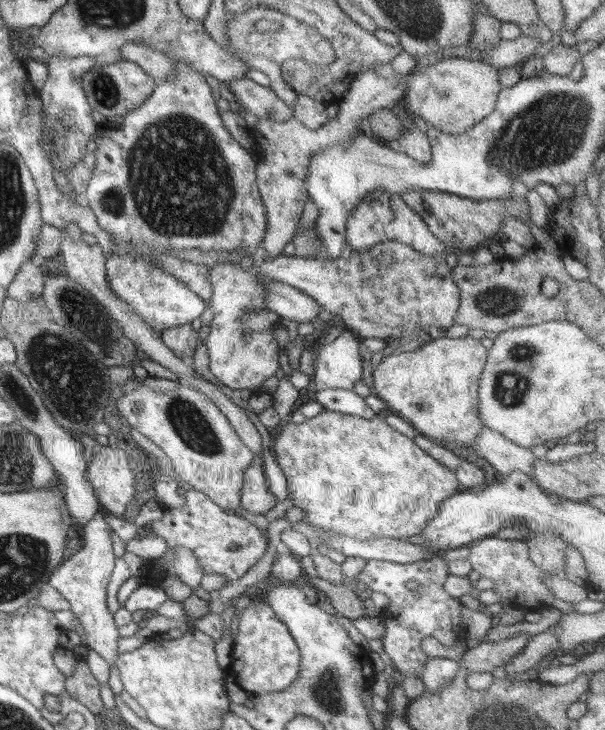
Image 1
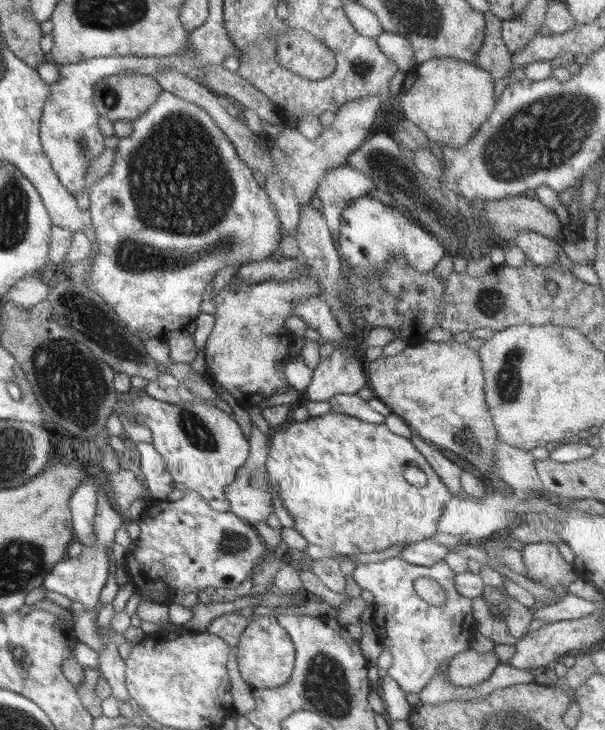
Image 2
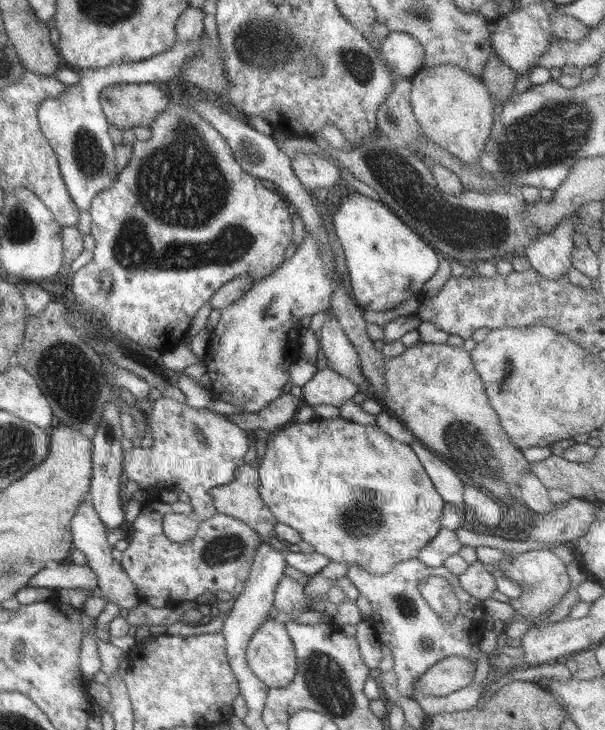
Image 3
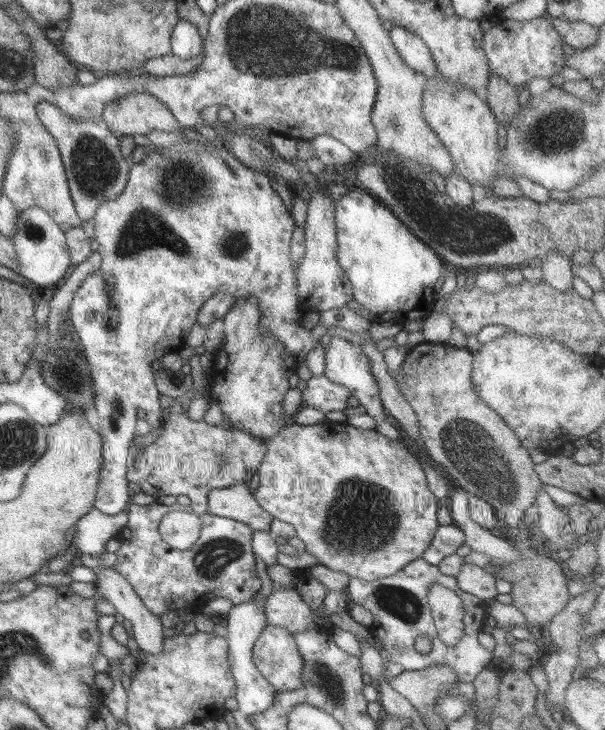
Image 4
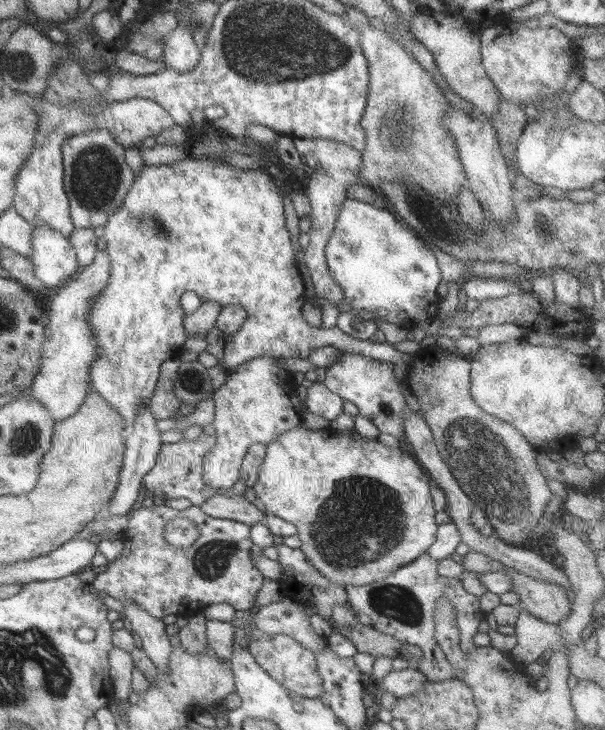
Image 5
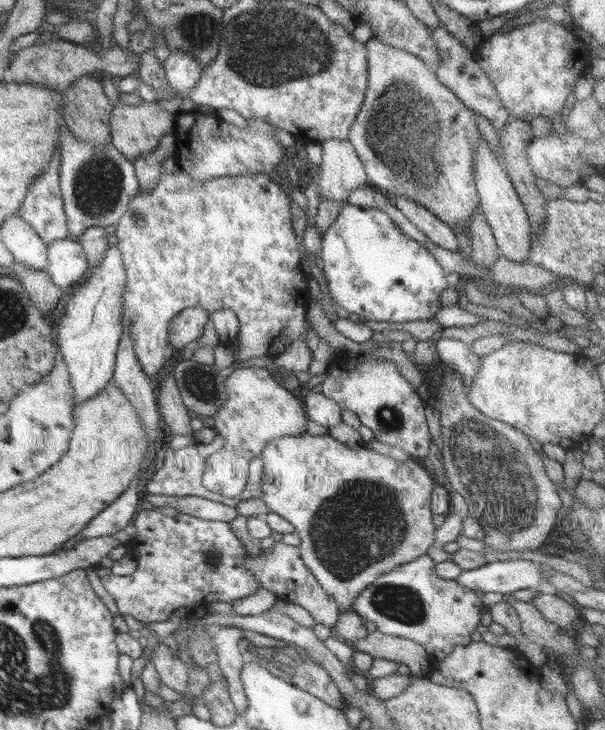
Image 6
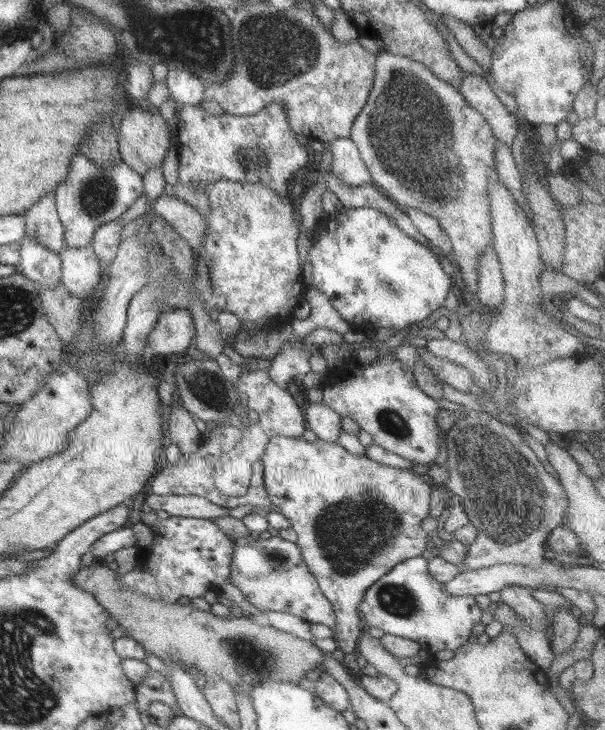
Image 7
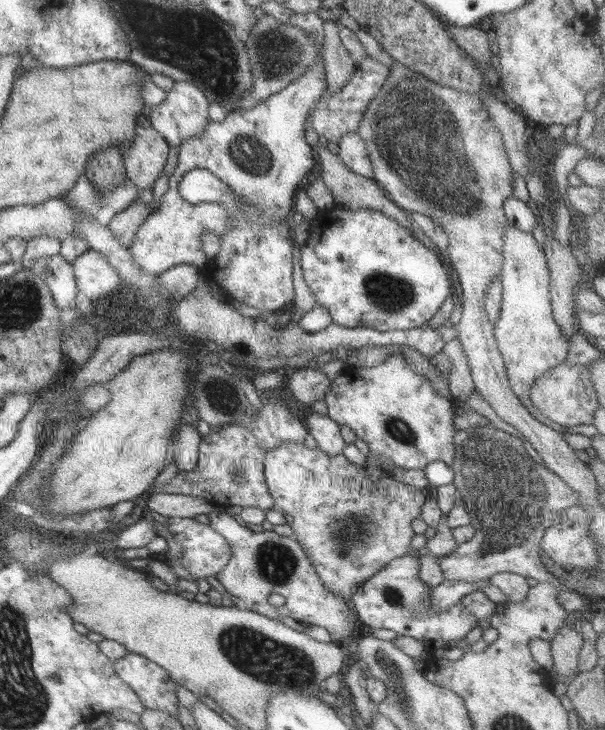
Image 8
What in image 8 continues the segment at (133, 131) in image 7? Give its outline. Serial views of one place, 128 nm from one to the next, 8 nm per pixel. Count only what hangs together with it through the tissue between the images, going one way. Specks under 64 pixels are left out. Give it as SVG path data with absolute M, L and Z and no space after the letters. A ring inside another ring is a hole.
M147 118L141 119L135 128L134 140L121 153L125 162L125 173L140 192L153 189L170 152L170 144L154 130Z

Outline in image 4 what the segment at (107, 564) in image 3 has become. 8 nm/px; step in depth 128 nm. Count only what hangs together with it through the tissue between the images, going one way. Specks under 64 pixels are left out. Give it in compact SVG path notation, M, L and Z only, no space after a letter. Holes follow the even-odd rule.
M94 507L88 514L81 516L76 525L76 535L72 545L79 548L82 554L90 554L90 556L98 557L106 550L106 543L111 538L118 536L120 529L124 528L128 522L128 514L126 511L120 514L107 515L101 510ZM100 565L97 572L96 588L98 594L103 594L107 601L116 608L117 616L120 619L125 619L130 622L132 626L132 636L136 640L136 644L142 650L142 652L149 652L150 654L156 654L163 648L163 640L165 639L164 625L160 620L158 614L150 612L143 603L143 600L135 593L133 586L123 577L119 572L113 570L113 567L104 567Z

